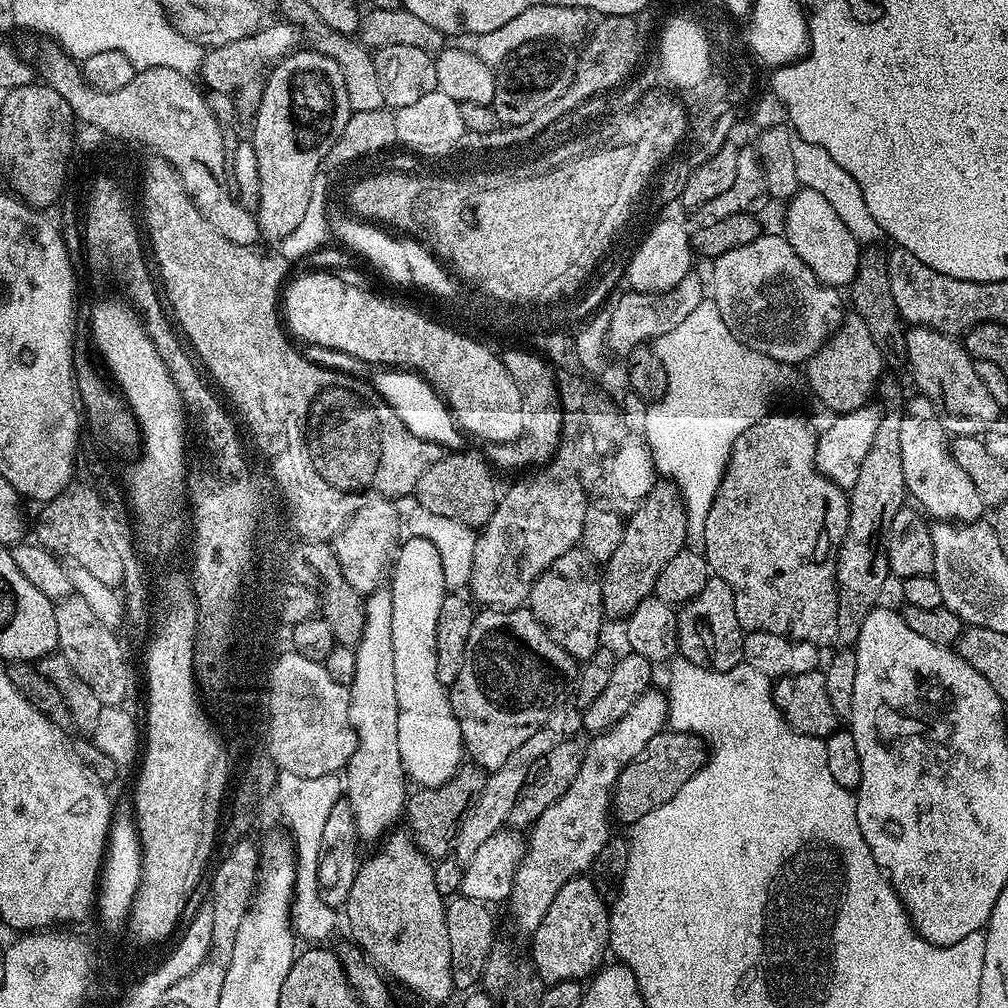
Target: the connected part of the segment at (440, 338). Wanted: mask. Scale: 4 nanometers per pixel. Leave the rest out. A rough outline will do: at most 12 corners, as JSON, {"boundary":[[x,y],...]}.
{"boundary":[[331,271],[287,285],[287,331],[419,373],[469,437],[524,434],[495,352]]}

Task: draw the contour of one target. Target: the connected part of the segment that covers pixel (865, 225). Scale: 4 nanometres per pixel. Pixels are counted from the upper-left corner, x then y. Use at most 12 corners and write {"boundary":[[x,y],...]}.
{"boundary":[[793,135],[801,188],[822,194],[858,244],[881,239],[858,182]]}

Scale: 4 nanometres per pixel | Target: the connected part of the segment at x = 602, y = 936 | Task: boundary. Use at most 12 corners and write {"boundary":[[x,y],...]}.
{"boundary":[[570,878],[530,936],[545,985],[587,981],[610,948],[609,905]]}

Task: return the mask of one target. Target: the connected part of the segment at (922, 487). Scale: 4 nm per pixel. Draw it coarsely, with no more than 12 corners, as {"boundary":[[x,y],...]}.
{"boundary":[[936,405],[903,413],[907,495],[933,521],[986,512],[950,447]]}

